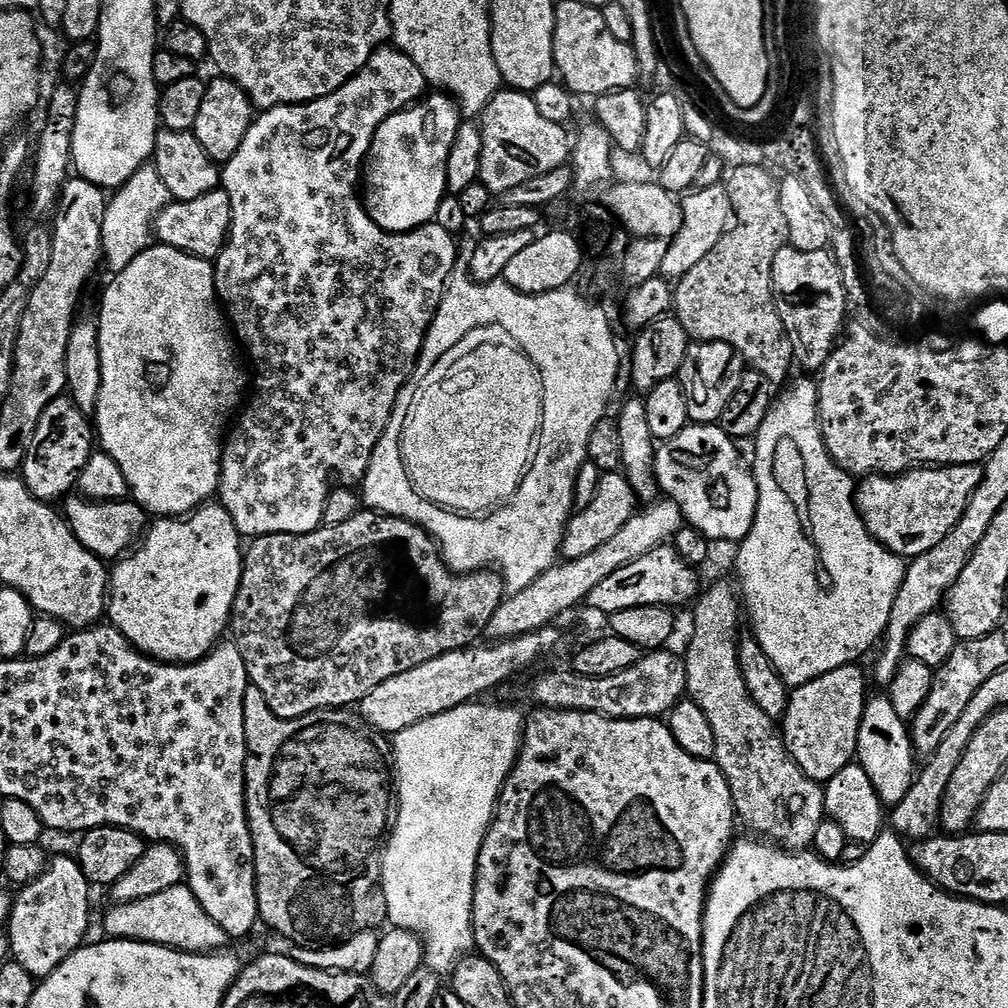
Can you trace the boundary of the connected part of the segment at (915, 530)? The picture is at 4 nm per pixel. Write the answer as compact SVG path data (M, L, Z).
M953 464L951 466L921 466L899 476L866 476L856 484L856 509L864 520L866 530L879 544L889 548L895 556L915 558L934 550L962 518L974 490L984 477L980 464Z

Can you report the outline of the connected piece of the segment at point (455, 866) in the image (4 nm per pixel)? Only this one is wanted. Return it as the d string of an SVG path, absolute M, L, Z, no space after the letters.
M484 702L463 704L454 710L431 716L406 730L395 733L396 745L393 748L391 745L390 752L392 750L391 755L394 757L394 792L398 797L398 807L394 813L397 816L397 822L390 829L390 835L387 837L387 840L389 839L388 845L385 846L384 856L382 855L380 860L380 883L383 884L386 906L388 907L387 923L394 928L410 930L415 936L419 936L424 941L424 967L434 970L441 978L447 977L455 968L457 962L463 960L465 956L473 951L476 943L476 935L472 929L472 903L474 902L478 854L482 850L482 842L486 838L488 827L492 824L492 817L496 815L496 805L500 798L500 791L504 788L504 784L516 764L516 757L520 754L521 739L522 716L519 716L512 708L487 708Z

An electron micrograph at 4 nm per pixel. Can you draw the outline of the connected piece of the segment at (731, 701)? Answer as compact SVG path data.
M716 584L706 592L695 601L692 641L688 644L688 656L685 655L683 661L688 679L687 695L701 708L702 714L713 727L716 743L714 762L722 770L730 786L732 804L736 807L739 823L743 827L745 824L746 827L753 828L757 837L784 850L811 849L818 826L826 819L824 789L817 781L802 774L800 767L788 755L781 729L758 708L746 690L746 682L740 669L740 640L736 636L740 620L742 624L742 604L738 599L737 589L733 585L731 588L728 584Z

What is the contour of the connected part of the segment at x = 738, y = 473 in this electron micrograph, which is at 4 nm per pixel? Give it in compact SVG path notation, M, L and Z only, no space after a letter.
M689 423L677 436L663 441L656 450L656 482L667 499L674 501L685 521L696 528L709 542L733 540L739 542L752 533L752 523L758 506L756 477L740 461L737 441L726 435L716 424Z

